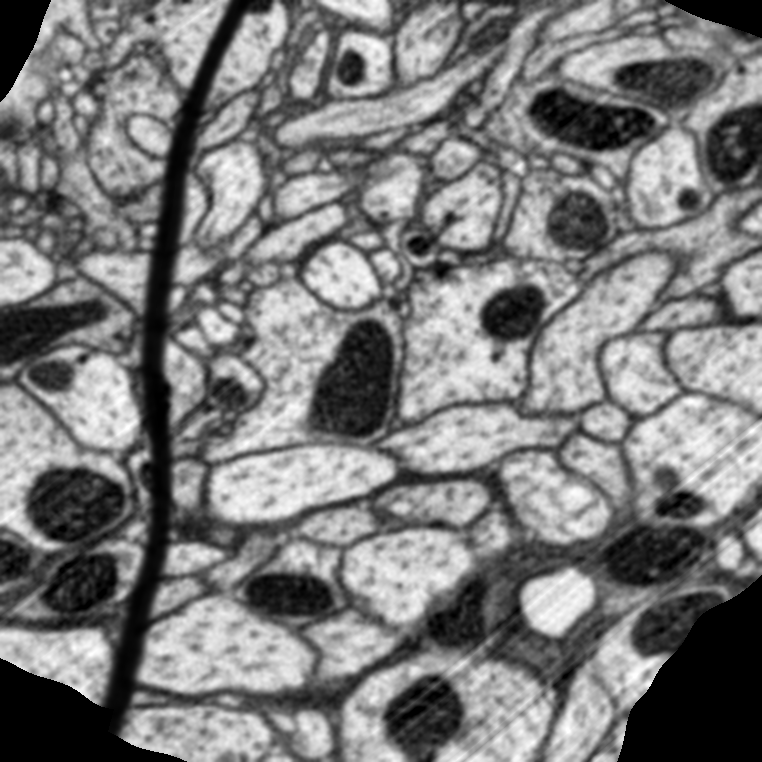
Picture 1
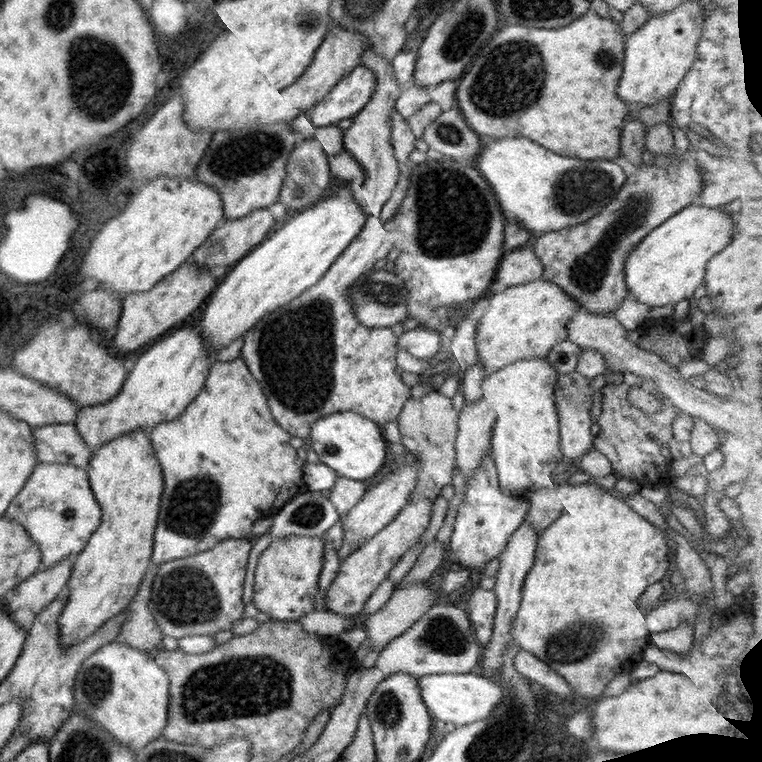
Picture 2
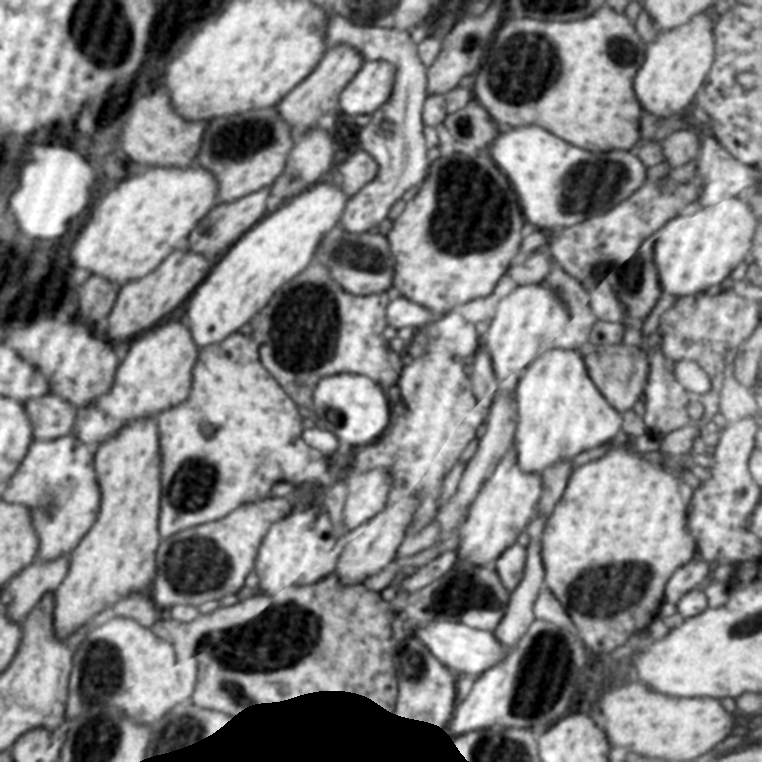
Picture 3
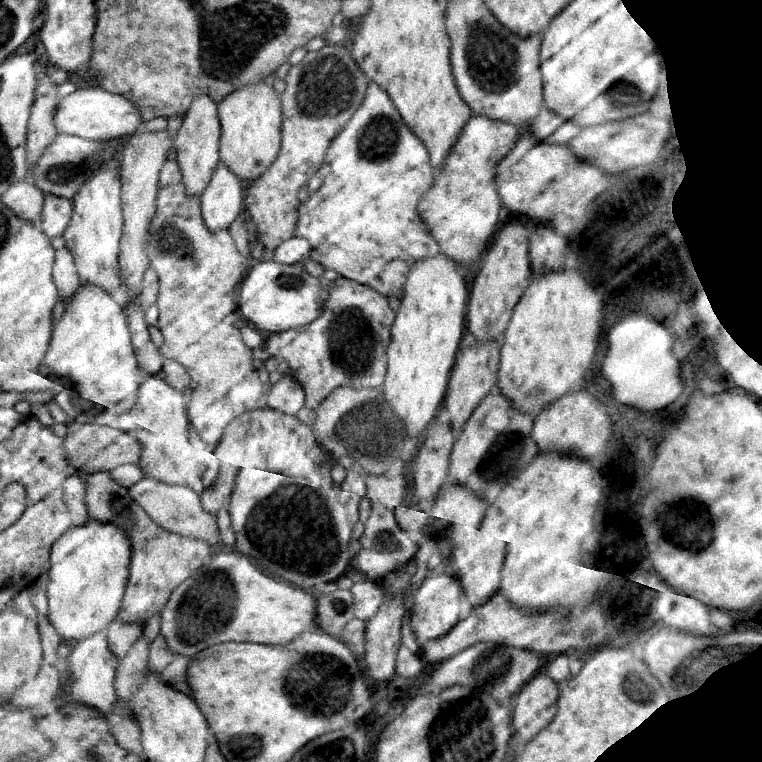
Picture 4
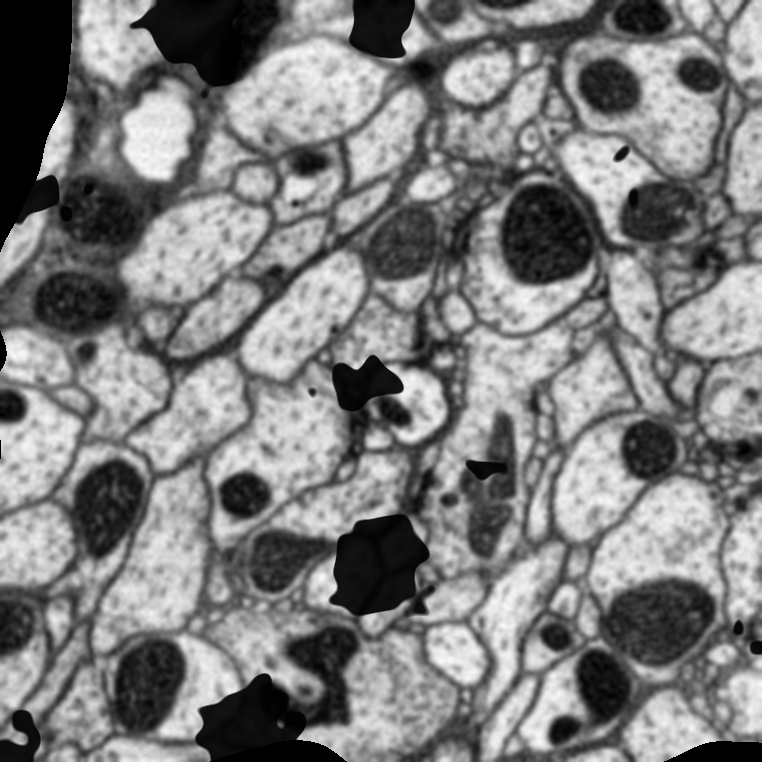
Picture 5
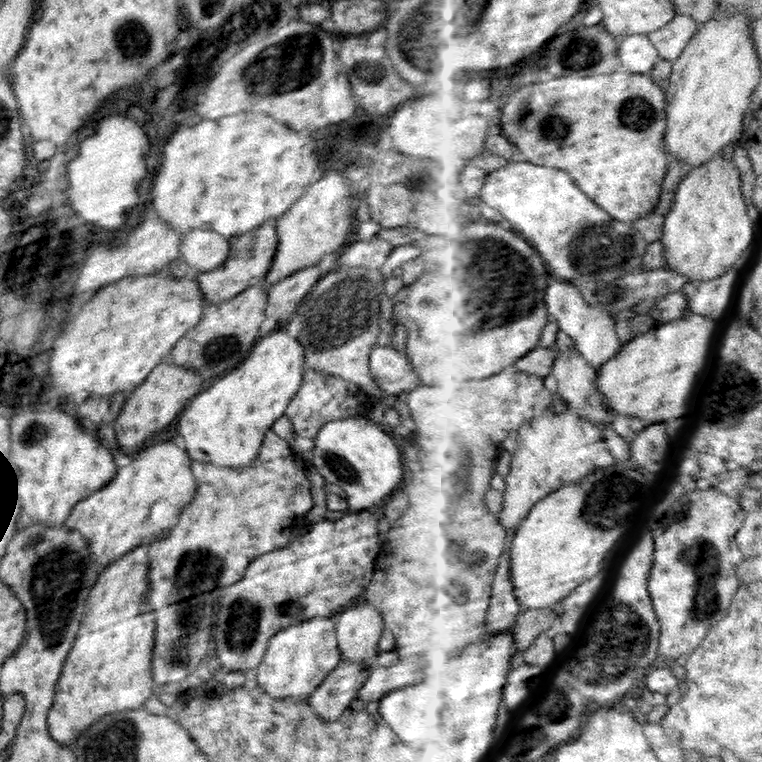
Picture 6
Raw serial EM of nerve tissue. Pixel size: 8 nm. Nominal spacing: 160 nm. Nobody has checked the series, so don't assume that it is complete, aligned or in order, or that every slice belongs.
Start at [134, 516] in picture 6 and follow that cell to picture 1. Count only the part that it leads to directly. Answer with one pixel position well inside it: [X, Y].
[460, 437]

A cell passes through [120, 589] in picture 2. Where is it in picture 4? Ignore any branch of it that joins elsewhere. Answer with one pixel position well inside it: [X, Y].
[402, 45]

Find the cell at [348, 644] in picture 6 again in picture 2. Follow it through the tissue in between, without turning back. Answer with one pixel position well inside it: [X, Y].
[381, 505]

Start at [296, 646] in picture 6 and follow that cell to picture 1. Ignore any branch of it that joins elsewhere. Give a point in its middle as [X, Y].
[460, 216]

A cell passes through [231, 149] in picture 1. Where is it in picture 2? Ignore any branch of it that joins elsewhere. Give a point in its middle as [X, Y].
[488, 517]

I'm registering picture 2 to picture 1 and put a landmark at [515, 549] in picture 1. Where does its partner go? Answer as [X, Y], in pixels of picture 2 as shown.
[86, 282]

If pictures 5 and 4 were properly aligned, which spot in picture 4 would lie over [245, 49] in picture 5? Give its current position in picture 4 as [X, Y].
[619, 503]

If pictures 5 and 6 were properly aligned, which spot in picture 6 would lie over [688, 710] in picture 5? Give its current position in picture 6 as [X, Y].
[630, 733]

